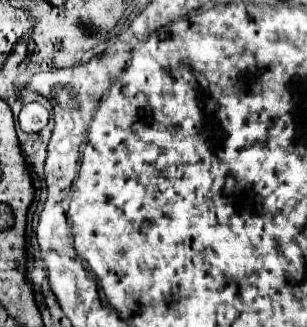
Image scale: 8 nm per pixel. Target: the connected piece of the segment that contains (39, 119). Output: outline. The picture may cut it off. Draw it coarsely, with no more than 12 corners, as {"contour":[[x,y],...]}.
{"contour":[[28,103],[18,115],[20,129],[38,133],[48,125],[48,111]]}

